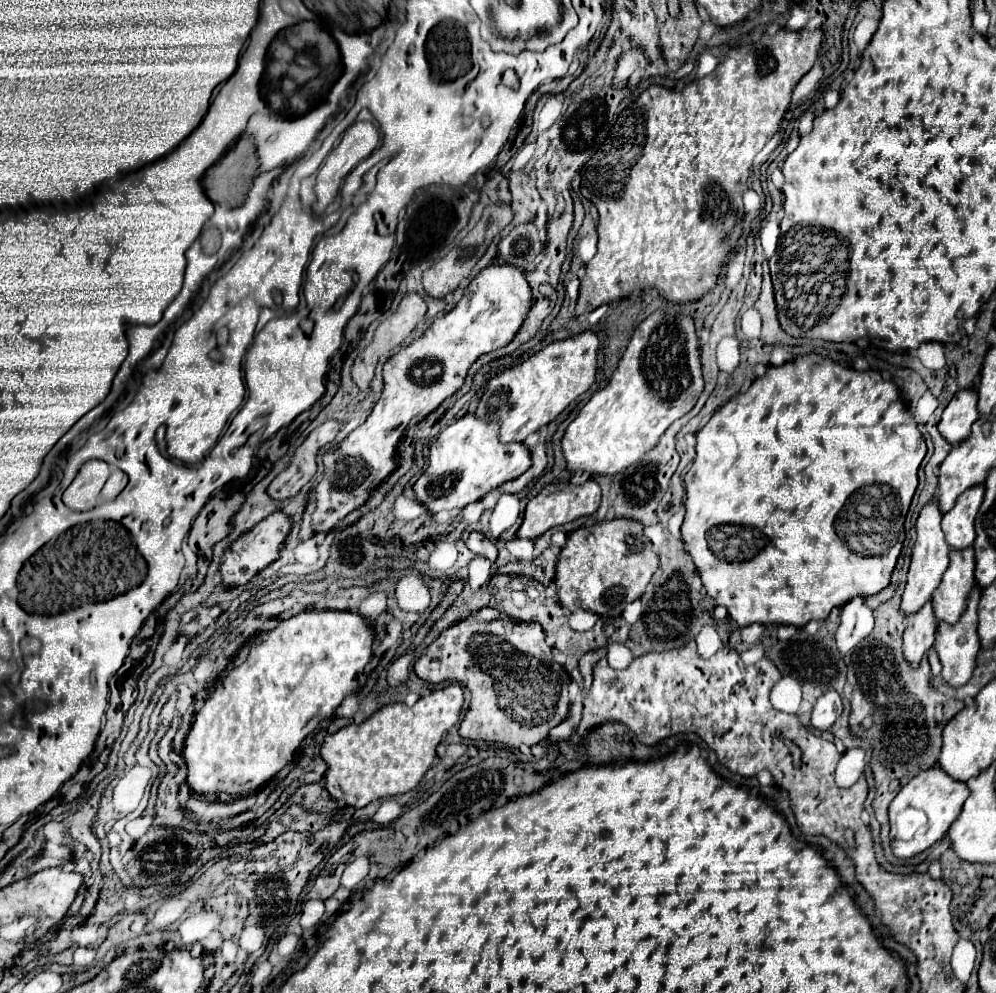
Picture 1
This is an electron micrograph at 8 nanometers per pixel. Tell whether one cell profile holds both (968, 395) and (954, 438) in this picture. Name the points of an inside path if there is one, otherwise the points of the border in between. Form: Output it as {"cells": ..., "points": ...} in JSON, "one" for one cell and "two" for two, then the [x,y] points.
{"cells":"one","points":[[968,419]]}

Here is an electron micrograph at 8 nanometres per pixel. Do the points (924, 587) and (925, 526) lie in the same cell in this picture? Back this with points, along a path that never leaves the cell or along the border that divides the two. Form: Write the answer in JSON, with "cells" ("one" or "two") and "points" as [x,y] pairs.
{"cells":"one","points":[[931,552]]}

